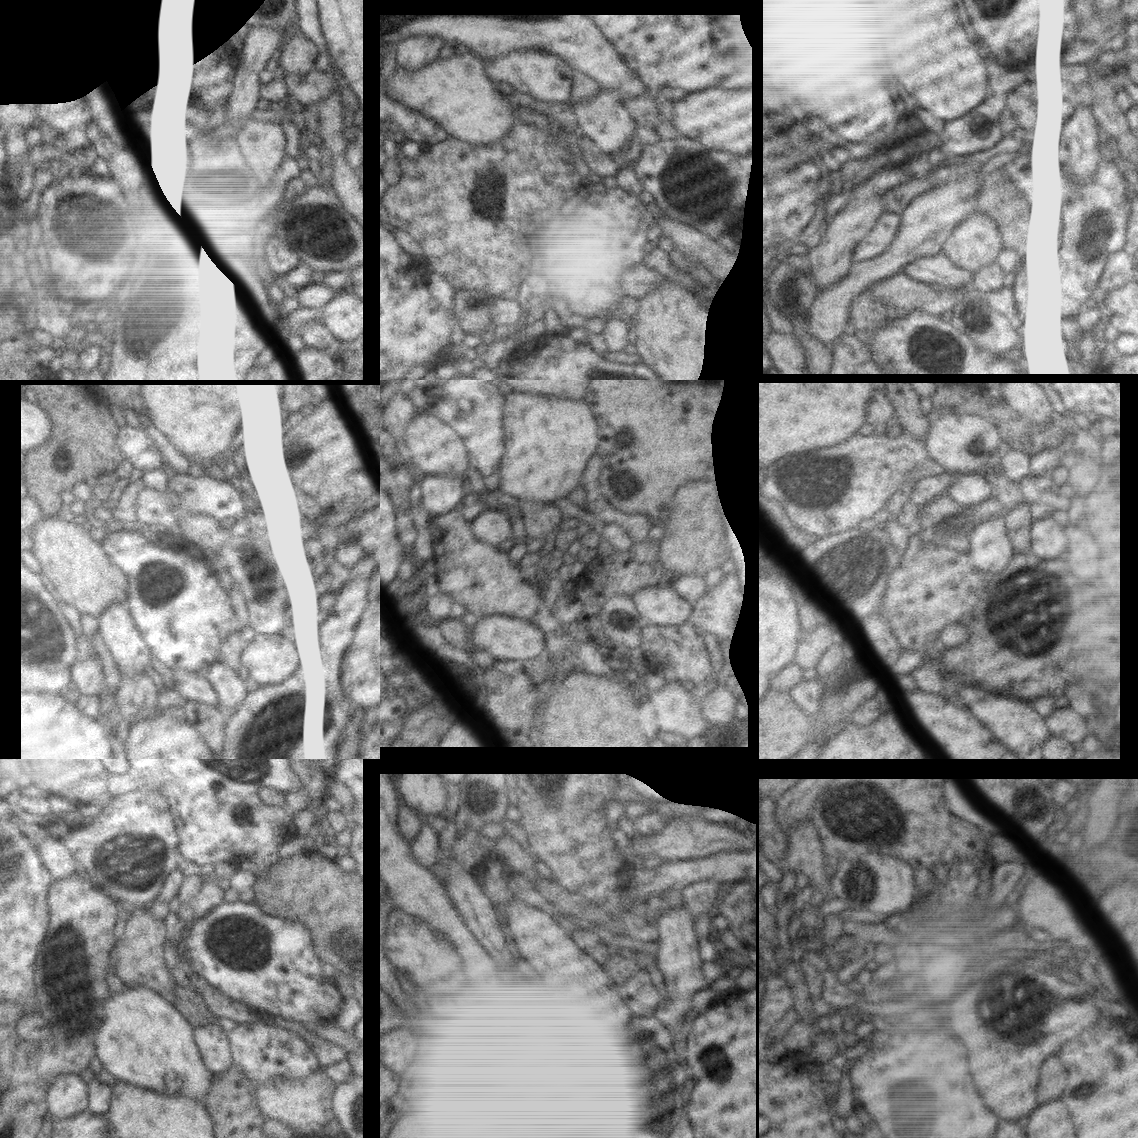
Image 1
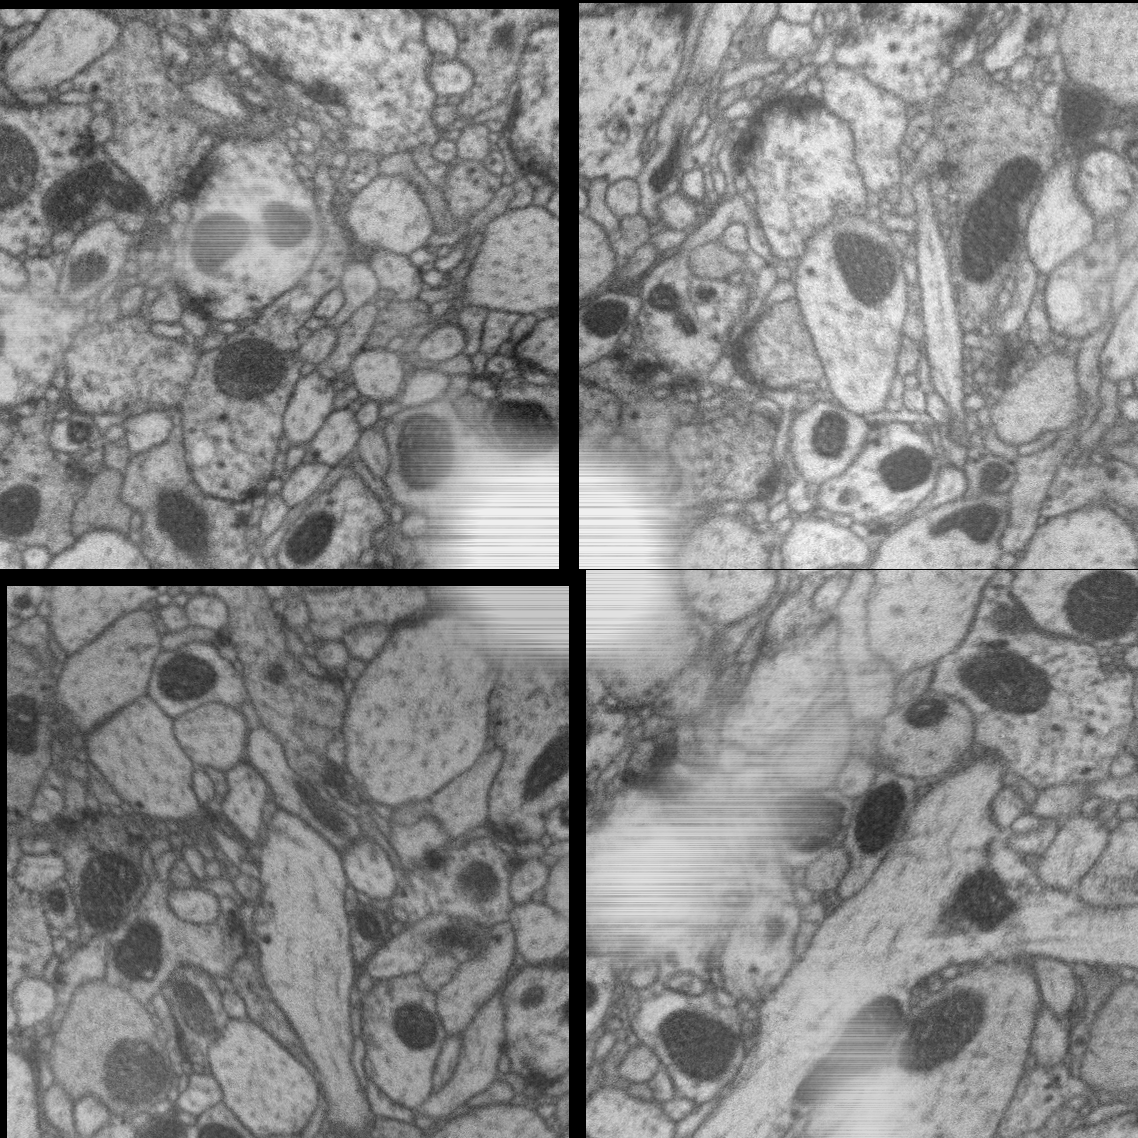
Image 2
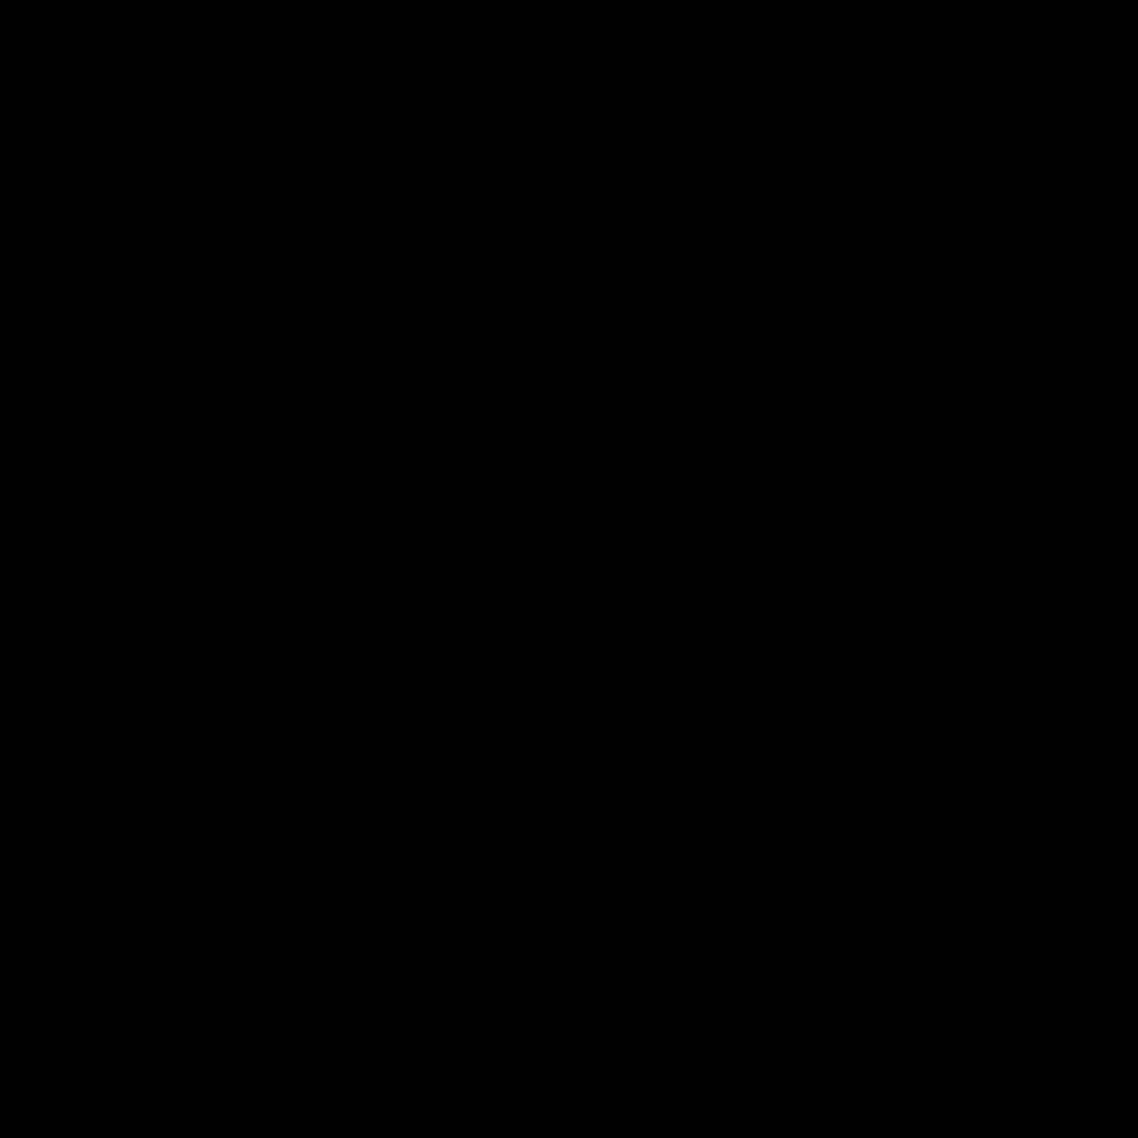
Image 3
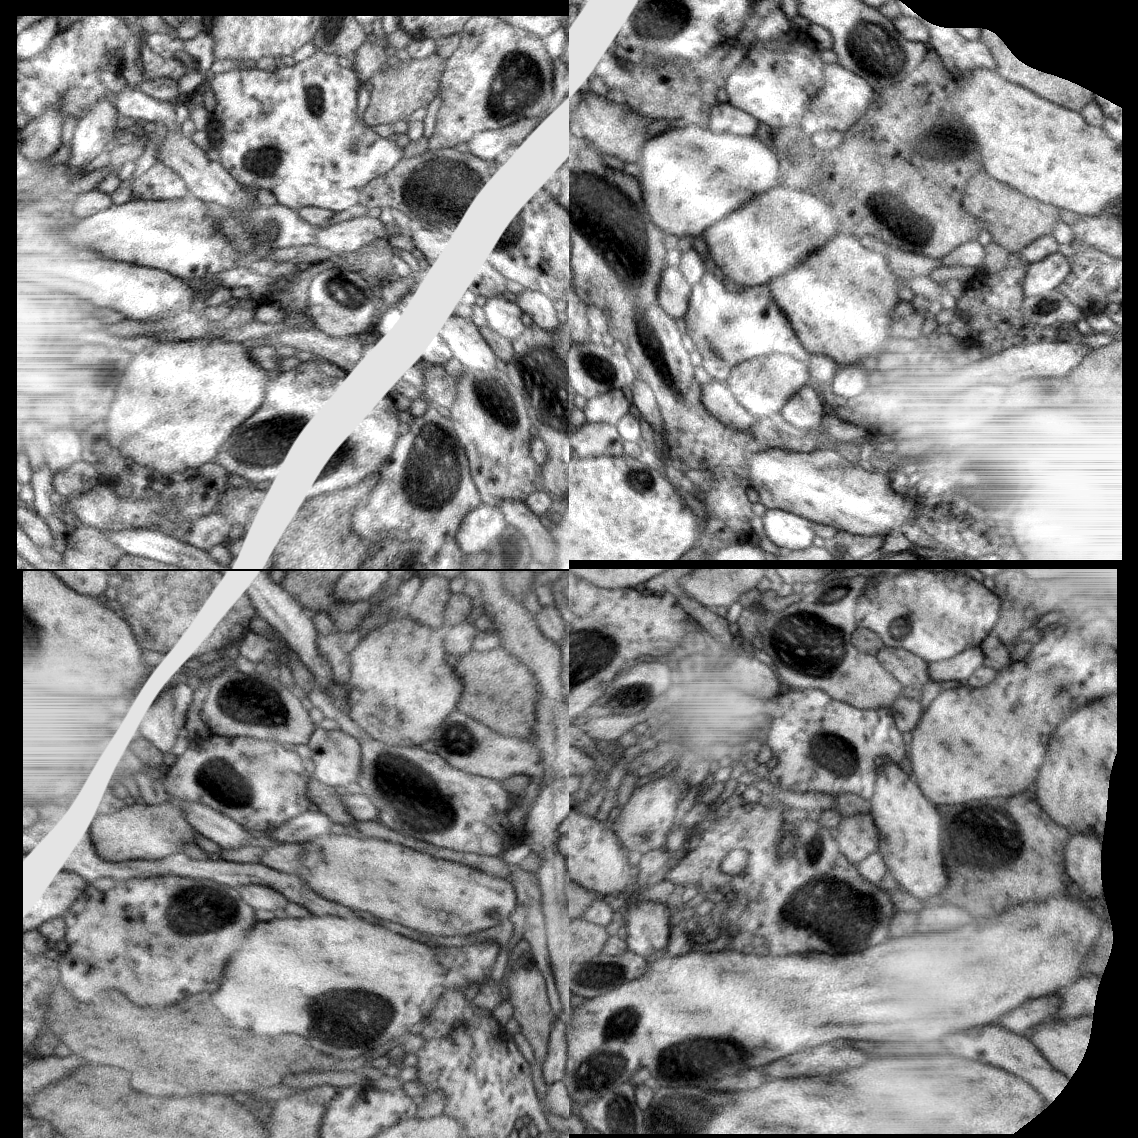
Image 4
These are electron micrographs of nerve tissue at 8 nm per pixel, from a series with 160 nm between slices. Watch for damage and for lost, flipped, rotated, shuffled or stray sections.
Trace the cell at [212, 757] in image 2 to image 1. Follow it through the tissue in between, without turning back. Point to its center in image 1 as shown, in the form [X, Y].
[437, 450]

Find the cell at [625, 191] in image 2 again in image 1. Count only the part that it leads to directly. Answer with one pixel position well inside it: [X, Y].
[396, 1049]

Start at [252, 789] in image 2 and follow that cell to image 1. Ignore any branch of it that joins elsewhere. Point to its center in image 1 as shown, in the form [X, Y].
[438, 496]

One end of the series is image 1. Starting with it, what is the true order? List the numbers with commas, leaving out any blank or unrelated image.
1, 4, 2

